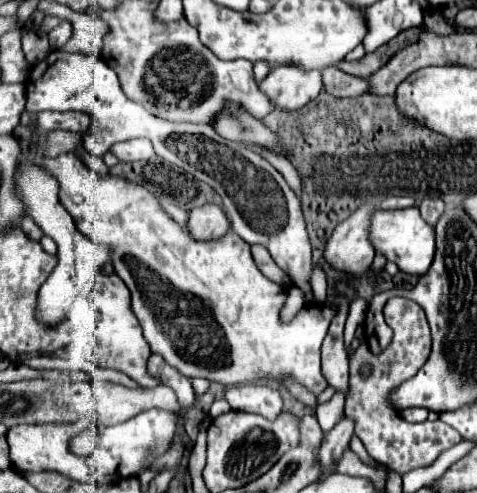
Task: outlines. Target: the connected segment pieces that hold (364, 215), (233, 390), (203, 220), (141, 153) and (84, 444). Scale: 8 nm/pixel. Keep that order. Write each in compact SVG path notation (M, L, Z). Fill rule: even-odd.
M363 203L343 223L339 223L327 241L325 259L339 271L361 275L373 263L375 249L369 241L373 203Z
M259 383L227 387L225 401L231 405L231 409L259 413L267 419L275 419L283 407L281 393L269 385L259 385Z
M207 203L189 213L187 227L193 239L211 241L211 239L221 239L231 229L231 223L219 205Z
M129 139L115 143L111 147L111 153L119 157L119 161L141 161L149 159L155 155L155 149L151 147L149 139Z
M85 431L71 441L71 451L77 453L77 455L89 455L93 451L93 447L95 447L93 431Z

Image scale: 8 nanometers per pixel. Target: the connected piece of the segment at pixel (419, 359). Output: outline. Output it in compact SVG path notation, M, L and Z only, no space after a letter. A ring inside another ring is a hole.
M403 297L389 299L384 307L384 318L395 337L387 351L381 355L373 355L367 345L359 345L359 349L355 349L349 361L351 383L345 398L344 413L355 419L355 433L363 441L367 453L387 469L405 475L417 467L431 465L445 449L457 445L461 435L445 423L407 423L393 407L385 403L385 389L393 389L393 385L409 379L427 361L431 351L431 337L425 313L415 301ZM365 365L371 369L367 377L359 373Z

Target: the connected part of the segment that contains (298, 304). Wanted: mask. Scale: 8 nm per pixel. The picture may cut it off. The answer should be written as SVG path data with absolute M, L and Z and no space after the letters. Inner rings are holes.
M289 287L289 291L287 291L287 303L283 307L283 319L289 321L303 307L303 303L305 303L303 291L297 291L295 287Z

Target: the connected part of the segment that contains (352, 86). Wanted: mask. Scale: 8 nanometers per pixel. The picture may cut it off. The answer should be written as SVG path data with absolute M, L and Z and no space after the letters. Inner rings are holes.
M327 67L323 69L323 85L325 91L329 91L335 97L355 97L355 95L363 95L369 93L369 81L367 79L359 79L353 75L347 75L345 71L341 71L339 67Z

